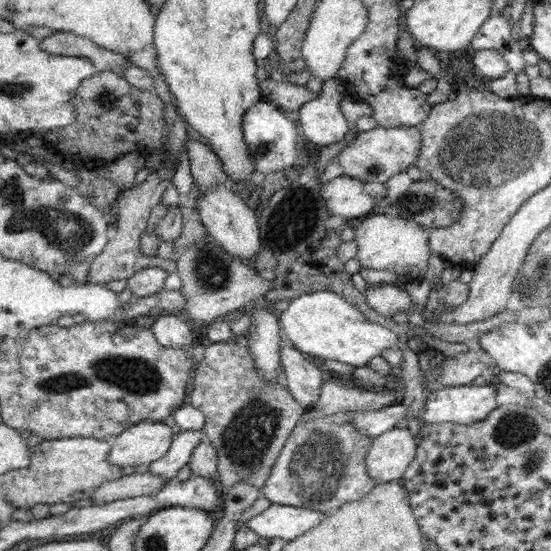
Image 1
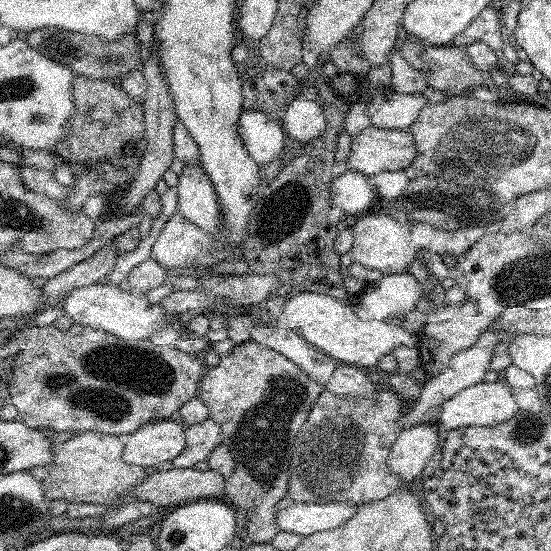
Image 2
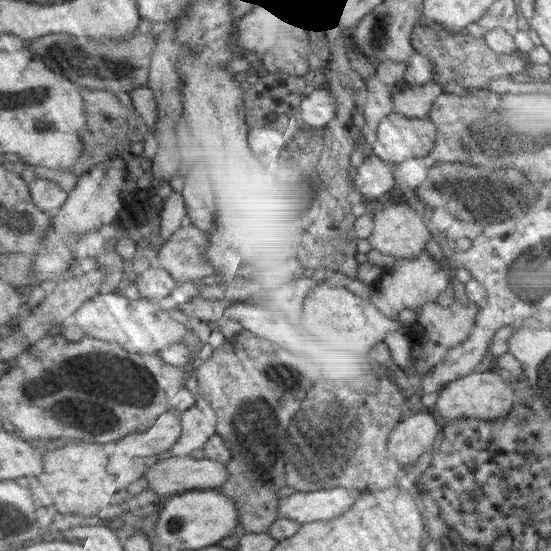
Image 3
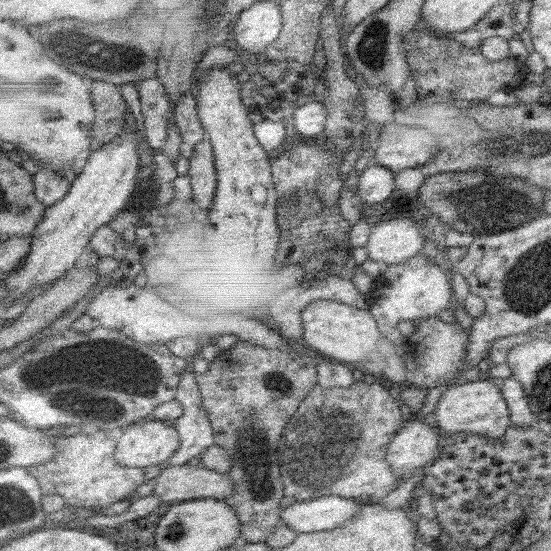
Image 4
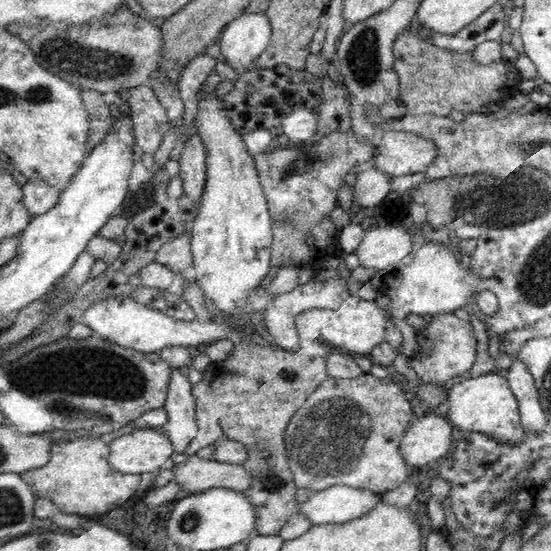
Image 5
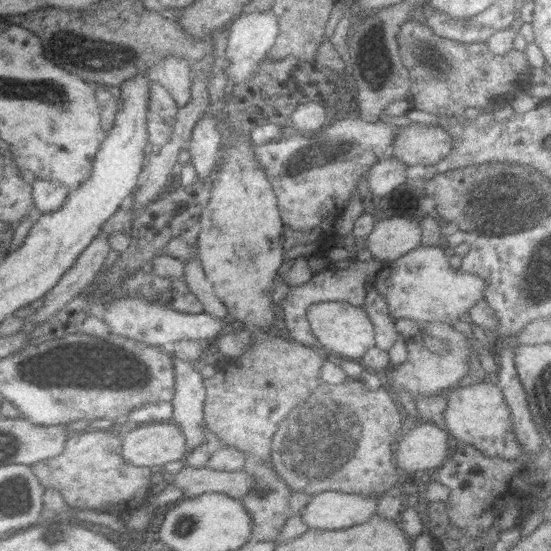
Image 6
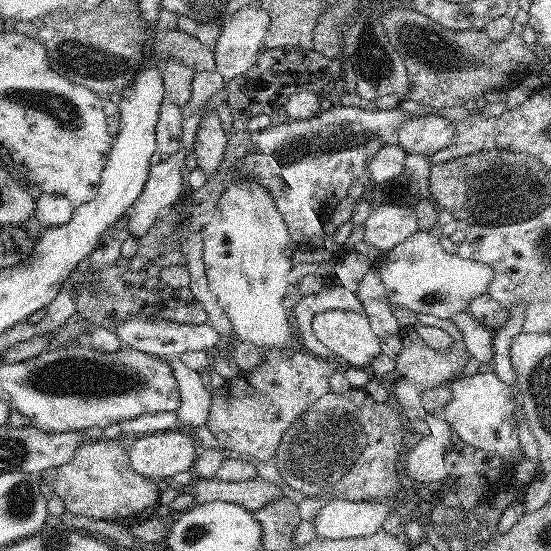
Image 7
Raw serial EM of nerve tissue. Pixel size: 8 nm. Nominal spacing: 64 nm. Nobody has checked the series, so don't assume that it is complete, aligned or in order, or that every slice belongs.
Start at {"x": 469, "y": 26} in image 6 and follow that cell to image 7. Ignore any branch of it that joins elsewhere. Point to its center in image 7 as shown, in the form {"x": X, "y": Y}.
{"x": 473, "y": 15}

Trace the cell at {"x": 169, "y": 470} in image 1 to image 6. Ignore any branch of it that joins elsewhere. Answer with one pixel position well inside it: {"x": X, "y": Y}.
{"x": 188, "y": 407}

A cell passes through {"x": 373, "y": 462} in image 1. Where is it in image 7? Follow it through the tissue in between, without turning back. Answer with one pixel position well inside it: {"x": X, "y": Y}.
{"x": 434, "y": 458}

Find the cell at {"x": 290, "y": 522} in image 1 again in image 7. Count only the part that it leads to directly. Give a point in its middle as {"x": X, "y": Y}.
{"x": 338, "y": 519}

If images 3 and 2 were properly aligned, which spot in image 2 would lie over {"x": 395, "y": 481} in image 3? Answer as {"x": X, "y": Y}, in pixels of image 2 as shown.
{"x": 401, "y": 492}

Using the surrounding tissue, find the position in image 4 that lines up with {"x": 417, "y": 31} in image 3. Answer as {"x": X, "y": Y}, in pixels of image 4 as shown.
{"x": 412, "y": 42}

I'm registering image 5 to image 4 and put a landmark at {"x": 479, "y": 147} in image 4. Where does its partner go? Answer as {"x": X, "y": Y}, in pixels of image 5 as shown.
{"x": 470, "y": 154}

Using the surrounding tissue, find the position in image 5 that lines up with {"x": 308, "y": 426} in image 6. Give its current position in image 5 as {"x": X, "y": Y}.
{"x": 317, "y": 419}

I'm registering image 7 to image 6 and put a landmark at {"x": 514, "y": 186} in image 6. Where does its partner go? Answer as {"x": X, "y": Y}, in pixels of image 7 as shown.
{"x": 509, "y": 176}

